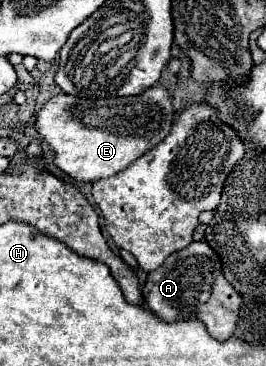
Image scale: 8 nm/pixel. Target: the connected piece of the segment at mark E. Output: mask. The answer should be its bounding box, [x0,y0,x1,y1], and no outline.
[35,86,175,182]

